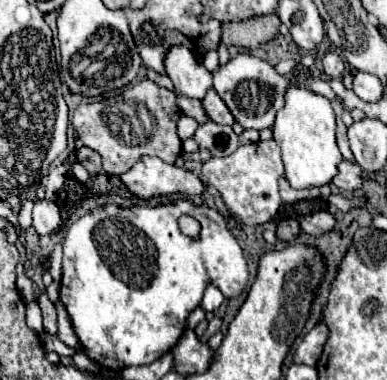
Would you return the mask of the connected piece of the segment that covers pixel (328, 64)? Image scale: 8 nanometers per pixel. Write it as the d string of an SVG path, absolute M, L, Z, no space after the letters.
M330 51L322 59L322 71L330 79L340 79L340 77L344 77L348 73L348 65L336 51Z

